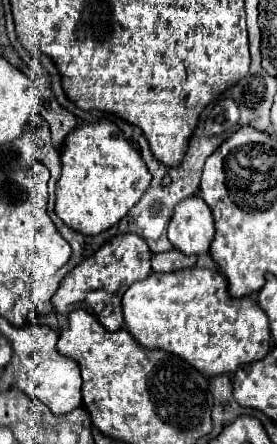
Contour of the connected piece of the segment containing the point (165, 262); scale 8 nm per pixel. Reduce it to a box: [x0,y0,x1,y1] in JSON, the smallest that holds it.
[152,249,198,273]

